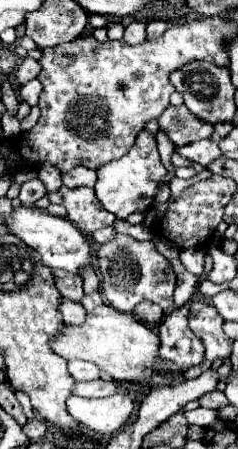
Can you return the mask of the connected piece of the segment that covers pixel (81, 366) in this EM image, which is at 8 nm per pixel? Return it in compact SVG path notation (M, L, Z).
M68 361L68 371L76 381L100 379L100 369L88 361Z

